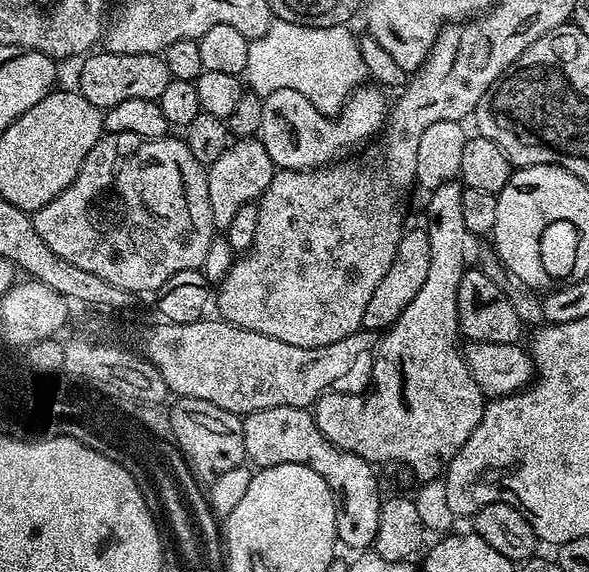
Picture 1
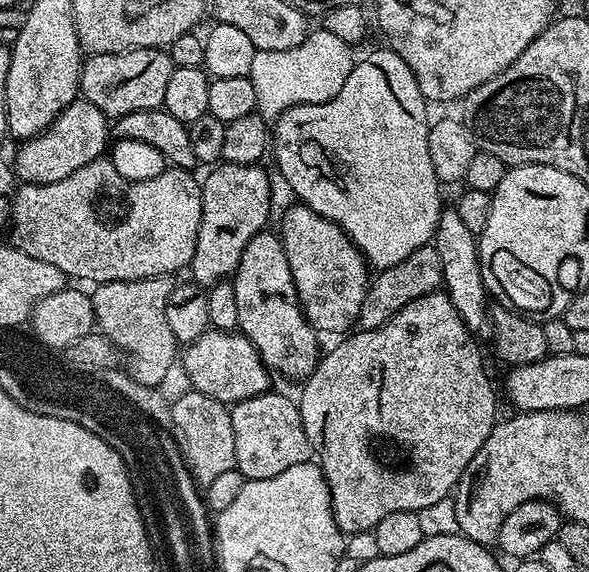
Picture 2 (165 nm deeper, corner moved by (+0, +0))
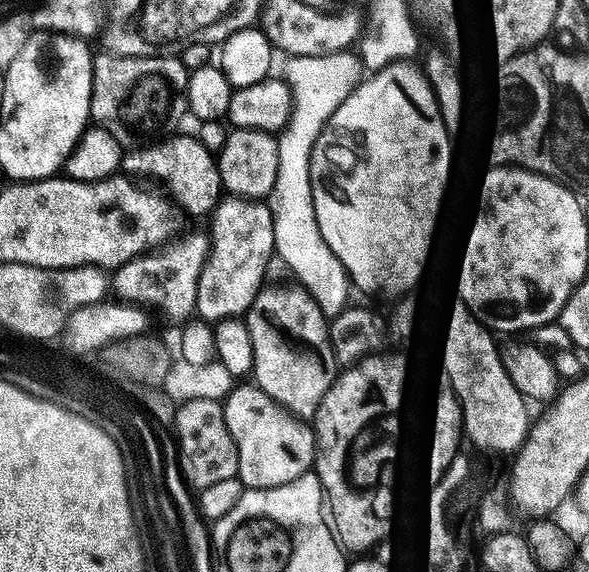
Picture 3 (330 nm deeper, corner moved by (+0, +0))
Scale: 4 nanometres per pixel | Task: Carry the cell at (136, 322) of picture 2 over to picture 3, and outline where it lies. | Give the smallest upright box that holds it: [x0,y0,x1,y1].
[110,231,210,322]

